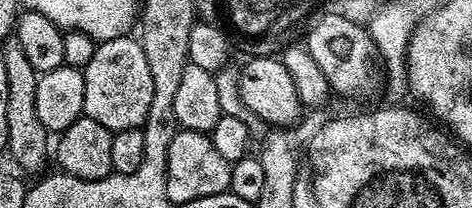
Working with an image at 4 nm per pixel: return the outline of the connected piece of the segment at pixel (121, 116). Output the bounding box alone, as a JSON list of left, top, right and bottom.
[83,34,155,133]

